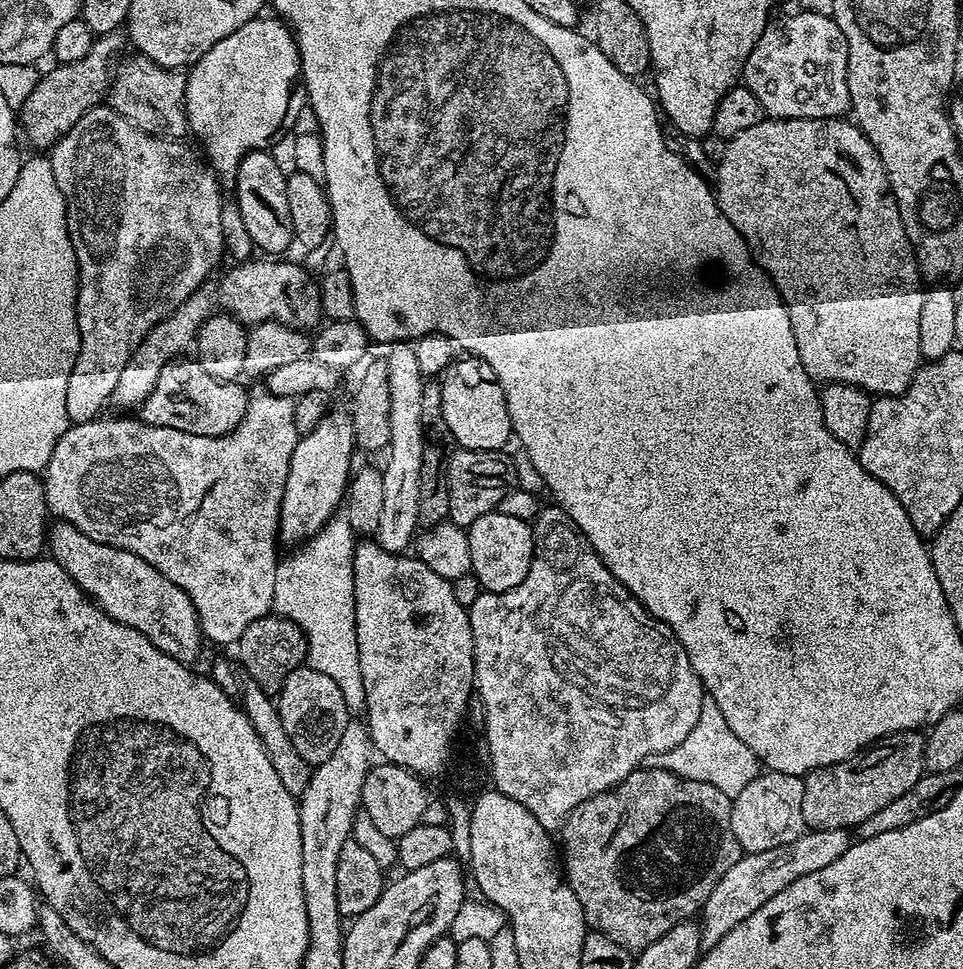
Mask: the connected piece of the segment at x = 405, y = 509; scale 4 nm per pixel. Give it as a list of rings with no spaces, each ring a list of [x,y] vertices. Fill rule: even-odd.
[[[396,341],[387,349],[385,360],[390,390],[390,440],[392,460],[382,471],[385,483],[384,505],[376,527],[376,540],[388,552],[397,554],[409,549],[418,527],[418,503],[421,493],[421,468],[424,461],[424,431],[422,430],[422,390],[425,379],[418,367],[413,345]]]

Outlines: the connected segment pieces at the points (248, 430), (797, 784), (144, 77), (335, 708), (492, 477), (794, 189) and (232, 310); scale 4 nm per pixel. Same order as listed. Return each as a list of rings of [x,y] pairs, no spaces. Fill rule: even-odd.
[[[266,390],[261,396],[253,395],[246,406],[246,414],[242,422],[234,430],[221,436],[195,436],[182,430],[170,430],[166,426],[150,426],[139,418],[133,420],[104,420],[97,418],[81,424],[72,424],[64,431],[62,438],[54,446],[54,454],[50,454],[50,462],[44,467],[44,497],[48,503],[49,513],[63,523],[73,524],[82,534],[94,538],[94,542],[102,542],[106,546],[114,546],[142,558],[142,562],[150,562],[158,574],[166,574],[178,590],[182,590],[194,604],[198,614],[200,631],[205,641],[213,640],[216,644],[235,645],[236,639],[250,626],[250,622],[258,622],[258,618],[269,615],[273,611],[274,578],[276,577],[276,544],[280,535],[280,511],[286,478],[290,474],[290,458],[294,454],[294,446],[298,433],[294,426],[295,399],[291,396],[275,396]]]
[[[764,770],[754,778],[754,782],[750,782],[750,786],[742,789],[742,794],[731,797],[730,826],[734,830],[734,838],[738,838],[745,853],[786,846],[786,842],[794,842],[794,838],[804,833],[806,829],[802,818],[803,789],[804,781],[801,777]]]
[[[139,54],[125,55],[115,65],[106,93],[107,107],[138,130],[151,136],[184,138],[189,135],[186,108],[187,75],[175,68],[163,68]]]
[[[301,666],[295,668],[282,682],[275,697],[276,709],[282,718],[282,726],[286,729],[286,735],[302,758],[310,765],[318,765],[326,762],[338,742],[342,738],[342,730],[346,730],[350,719],[350,713],[346,706],[346,698],[342,698],[342,690],[328,675],[318,670]]]
[[[457,447],[455,451],[456,453],[453,456],[451,453],[446,460],[450,494],[448,520],[466,530],[475,520],[482,518],[482,514],[499,509],[502,498],[512,491],[517,483],[516,472],[512,469],[511,462],[504,457],[503,451],[479,452],[462,447]]]
[[[766,118],[758,122],[758,126],[750,126],[750,130],[742,130],[742,134],[728,140],[726,154],[722,157],[722,162],[714,168],[714,191],[722,214],[726,214],[734,230],[742,234],[752,252],[753,260],[772,279],[772,285],[778,290],[790,314],[790,330],[794,330],[798,358],[802,358],[802,366],[808,377],[814,382],[824,384],[852,384],[876,396],[901,396],[910,386],[910,382],[916,376],[917,368],[922,364],[918,342],[918,318],[922,314],[925,289],[920,288],[922,283],[920,267],[916,265],[916,255],[910,246],[910,238],[906,238],[906,230],[902,226],[896,199],[892,197],[892,190],[888,186],[888,175],[884,173],[882,162],[864,131],[848,118],[826,120]]]
[[[249,258],[243,262],[233,263],[231,265],[233,268],[218,280],[219,307],[245,326],[275,320],[276,323],[285,324],[288,328],[315,329],[322,320],[320,289],[317,281],[315,279],[312,281],[311,274],[307,272],[309,269],[287,264],[284,258],[256,259]]]

